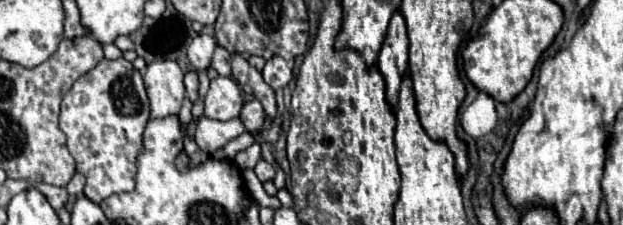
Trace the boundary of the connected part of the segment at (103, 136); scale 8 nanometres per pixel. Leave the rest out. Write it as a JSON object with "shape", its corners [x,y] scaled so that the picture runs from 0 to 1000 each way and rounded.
{"shape":[[[164,262],[144,324],[125,342],[106,413],[96,573],[109,618],[112,689],[122,707],[122,760],[138,778],[135,867],[151,902],[215,840],[215,724],[238,520],[241,476],[228,333],[199,262]]]}

